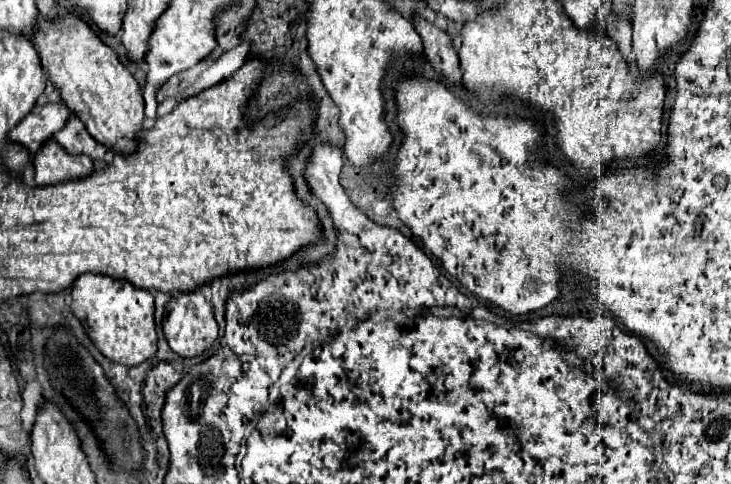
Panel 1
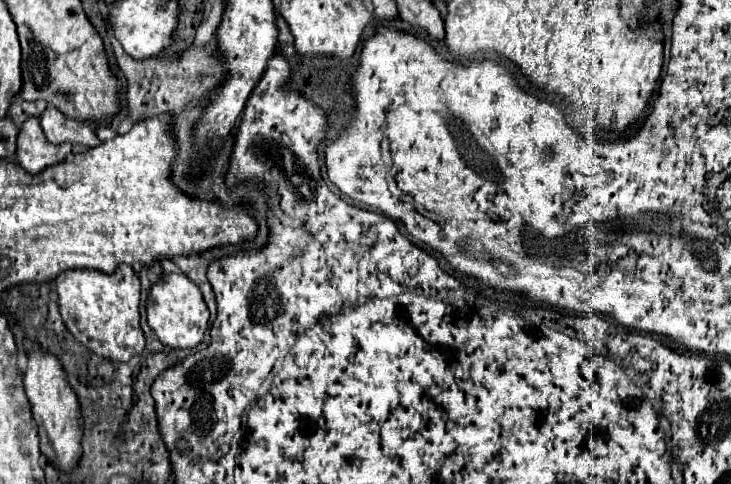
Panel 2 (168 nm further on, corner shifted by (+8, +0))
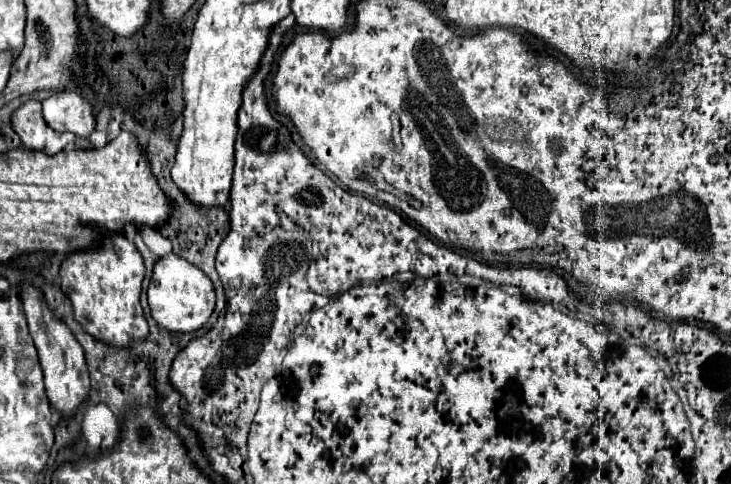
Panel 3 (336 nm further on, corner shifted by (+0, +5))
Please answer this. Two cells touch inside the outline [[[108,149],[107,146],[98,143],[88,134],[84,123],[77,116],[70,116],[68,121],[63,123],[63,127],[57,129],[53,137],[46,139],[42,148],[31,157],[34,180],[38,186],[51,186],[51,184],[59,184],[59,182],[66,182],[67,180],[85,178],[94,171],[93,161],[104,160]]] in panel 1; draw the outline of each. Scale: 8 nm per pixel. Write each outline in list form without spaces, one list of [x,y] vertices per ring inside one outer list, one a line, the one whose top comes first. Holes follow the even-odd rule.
[[[70,116],[63,127],[54,132],[53,137],[69,154],[87,154],[92,161],[104,160],[109,149],[88,134],[84,123],[77,116]]]
[[[54,137],[46,139],[42,148],[31,157],[34,180],[38,186],[51,186],[67,180],[85,178],[94,171],[87,154],[69,154]]]

